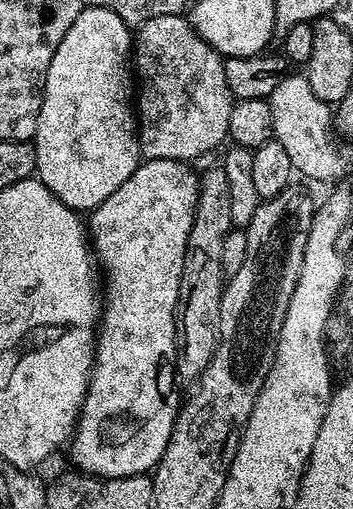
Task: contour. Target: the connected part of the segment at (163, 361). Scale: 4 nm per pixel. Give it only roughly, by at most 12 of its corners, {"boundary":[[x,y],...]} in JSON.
{"boundary":[[143,161],[94,210],[106,269],[68,443],[153,471],[178,419],[193,165]]}

